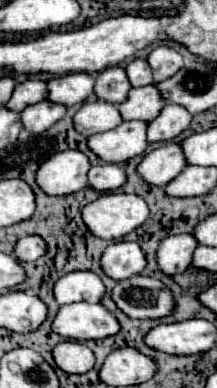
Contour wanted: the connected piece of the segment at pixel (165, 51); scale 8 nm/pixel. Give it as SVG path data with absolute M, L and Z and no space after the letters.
M158 46L152 50L152 54L148 56L148 62L154 70L154 82L164 82L166 78L172 78L182 66L182 56L170 48L170 46Z

